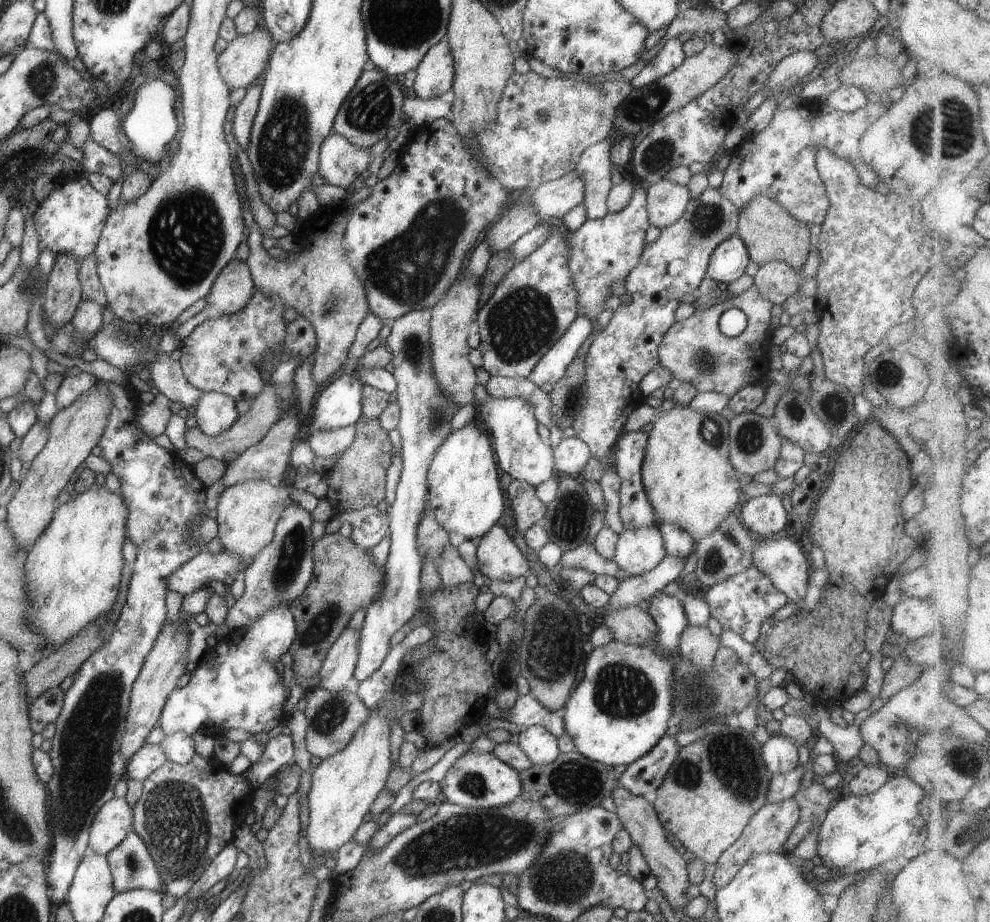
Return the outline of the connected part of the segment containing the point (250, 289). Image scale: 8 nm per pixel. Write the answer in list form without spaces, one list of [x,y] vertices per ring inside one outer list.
[[[232,259],[217,274],[207,304],[198,316],[189,318],[175,328],[175,338],[181,342],[205,319],[215,319],[222,315],[238,312],[254,294],[254,283],[245,262]]]

